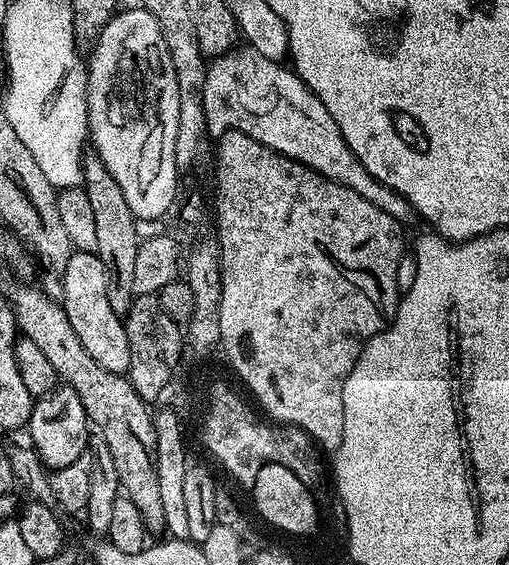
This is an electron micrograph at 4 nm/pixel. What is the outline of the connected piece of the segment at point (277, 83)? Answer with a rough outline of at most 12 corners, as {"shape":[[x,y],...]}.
{"shape":[[249,47],[206,66],[204,115],[340,182],[392,219],[368,175],[293,68]]}

